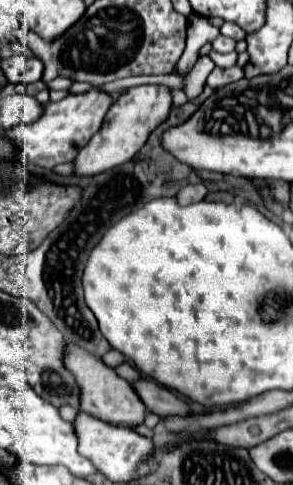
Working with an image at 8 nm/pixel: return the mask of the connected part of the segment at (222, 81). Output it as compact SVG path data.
M234 65L232 68L222 69L215 67L206 80L206 84L217 89L236 82L244 77L243 67Z

